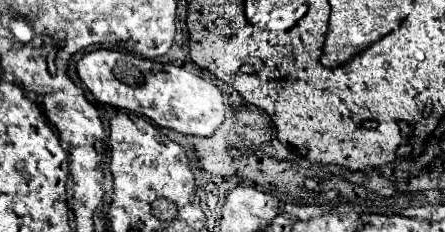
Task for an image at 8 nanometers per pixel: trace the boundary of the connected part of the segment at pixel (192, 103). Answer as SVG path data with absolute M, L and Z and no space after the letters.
M99 48L87 52L79 64L77 74L87 90L103 104L131 110L143 118L149 118L157 126L173 128L181 134L211 136L223 124L223 98L219 88L175 64L159 64L133 54Z

